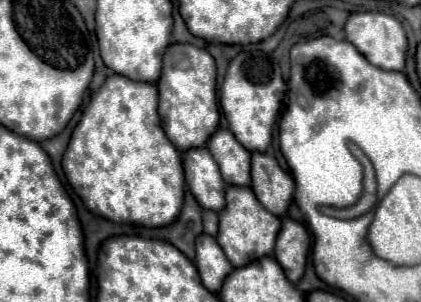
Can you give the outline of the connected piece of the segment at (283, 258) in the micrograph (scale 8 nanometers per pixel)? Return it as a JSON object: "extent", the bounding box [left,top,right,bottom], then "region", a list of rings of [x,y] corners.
{"extent":[275,218,309,284],"region":[[[285,218],[283,228],[277,236],[277,246],[275,246],[275,260],[281,264],[285,270],[287,278],[295,284],[307,264],[307,254],[309,254],[309,232],[303,224]]]}

